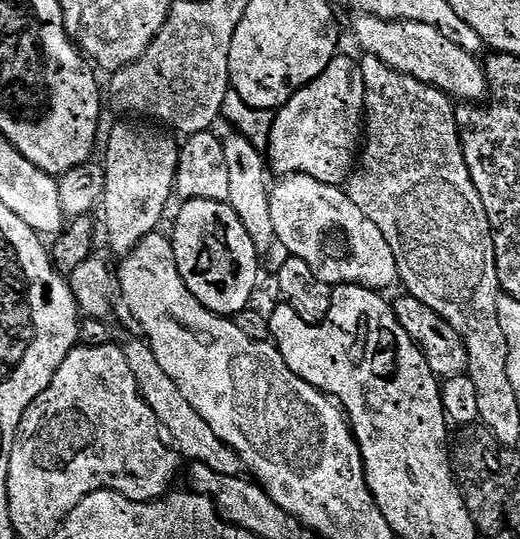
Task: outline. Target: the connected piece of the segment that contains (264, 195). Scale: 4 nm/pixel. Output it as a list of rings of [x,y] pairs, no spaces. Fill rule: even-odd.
[[[230,130],[228,132],[227,135],[224,134],[221,137],[229,171],[229,196],[226,202],[238,215],[239,221],[242,222],[242,226],[245,227],[247,234],[250,235],[251,241],[254,242],[256,251],[262,256],[266,256],[277,240],[270,215],[270,181],[268,182],[266,176],[266,174],[268,175],[268,164],[263,151],[257,145],[238,131]]]

